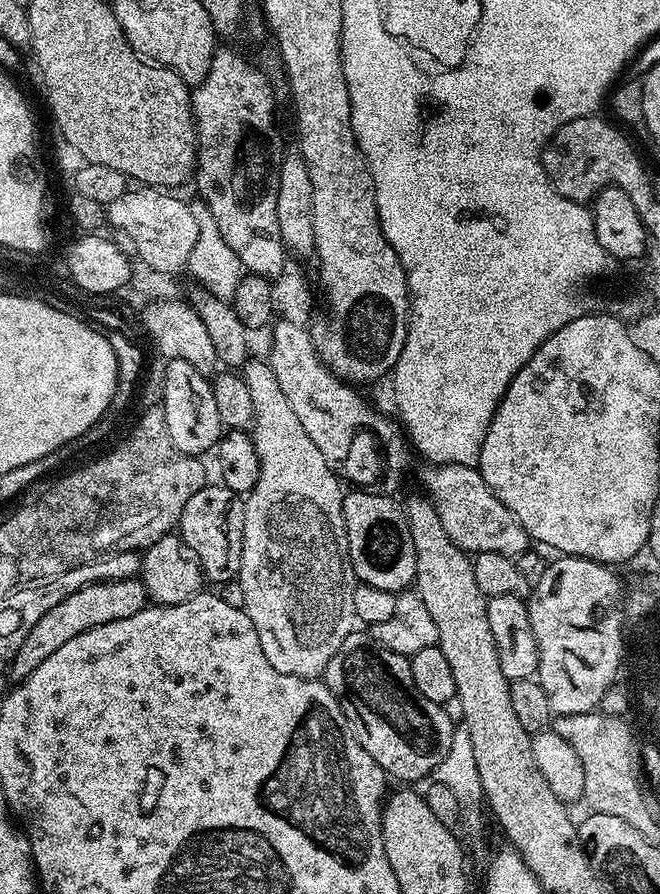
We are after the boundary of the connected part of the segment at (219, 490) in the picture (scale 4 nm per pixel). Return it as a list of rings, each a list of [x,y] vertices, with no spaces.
[[[205,484],[198,490],[185,509],[178,523],[178,536],[183,546],[199,564],[203,575],[216,586],[239,577],[242,562],[242,538],[244,537],[244,500],[223,484]]]

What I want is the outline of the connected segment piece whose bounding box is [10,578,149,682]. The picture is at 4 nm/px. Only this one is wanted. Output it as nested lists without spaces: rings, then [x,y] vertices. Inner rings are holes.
[[[139,578],[107,580],[101,584],[86,586],[82,590],[78,590],[78,594],[70,594],[70,598],[58,602],[58,606],[54,606],[54,610],[42,614],[38,626],[34,626],[34,630],[30,630],[30,634],[26,634],[26,642],[22,642],[22,646],[12,659],[10,676],[13,676],[13,681],[16,682],[24,680],[35,668],[42,666],[42,662],[46,662],[46,658],[50,658],[50,654],[54,654],[54,650],[58,650],[58,646],[70,642],[70,638],[74,638],[94,626],[130,618],[130,614],[138,614],[148,603],[148,591],[144,588],[143,580]]]

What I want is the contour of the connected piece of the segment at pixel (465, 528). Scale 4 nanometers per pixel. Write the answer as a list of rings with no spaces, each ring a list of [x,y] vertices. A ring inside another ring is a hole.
[[[434,464],[424,466],[420,472],[420,484],[423,495],[428,497],[446,534],[450,534],[450,542],[464,552],[493,552],[519,558],[522,553],[529,551],[530,537],[510,510],[490,490],[490,486],[482,478],[479,467],[471,468],[461,464]]]

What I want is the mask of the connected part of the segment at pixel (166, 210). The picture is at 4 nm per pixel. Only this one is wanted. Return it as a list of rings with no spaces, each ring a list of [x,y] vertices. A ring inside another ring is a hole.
[[[140,186],[135,190],[124,192],[122,198],[114,198],[114,202],[110,202],[106,206],[107,223],[111,227],[116,227],[126,239],[136,243],[136,248],[140,251],[140,260],[145,264],[146,269],[171,274],[178,273],[179,268],[181,270],[187,265],[190,250],[193,249],[194,242],[198,239],[199,228],[193,205],[191,203],[183,204],[176,194],[169,194],[167,191],[151,186]]]

